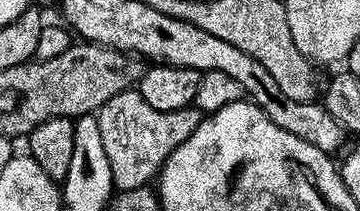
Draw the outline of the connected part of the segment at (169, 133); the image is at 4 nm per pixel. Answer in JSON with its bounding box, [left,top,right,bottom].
[97,90,204,192]

